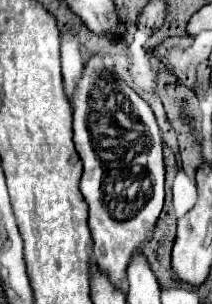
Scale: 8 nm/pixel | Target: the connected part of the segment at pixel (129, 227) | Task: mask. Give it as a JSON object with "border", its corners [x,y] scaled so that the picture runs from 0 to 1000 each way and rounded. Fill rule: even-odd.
{"border":[[[429,178],[382,263],[344,303],[344,467],[354,493],[392,533],[392,572],[373,592],[373,625],[420,684],[420,757],[448,796],[448,862],[458,875],[524,914],[542,941],[580,941],[590,882],[618,842],[656,822],[684,789],[684,763],[703,737],[731,737],[759,684],[769,684],[769,467],[759,434],[731,401],[712,349],[590,270],[552,263],[542,224],[505,211],[505,197],[467,178]]]}

